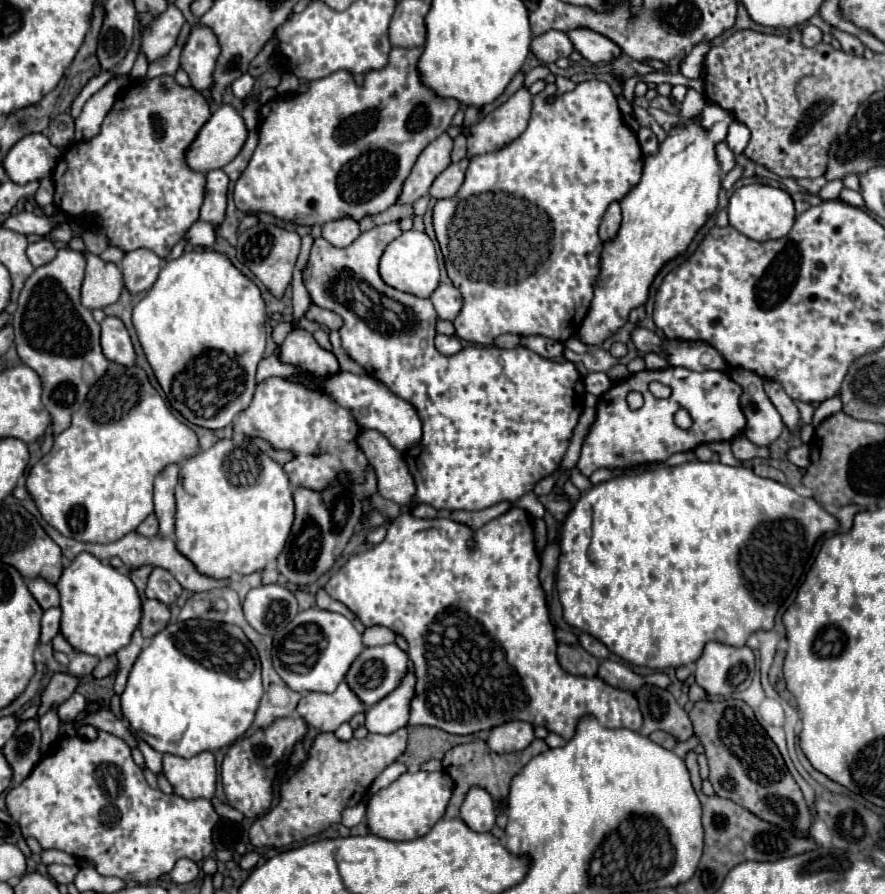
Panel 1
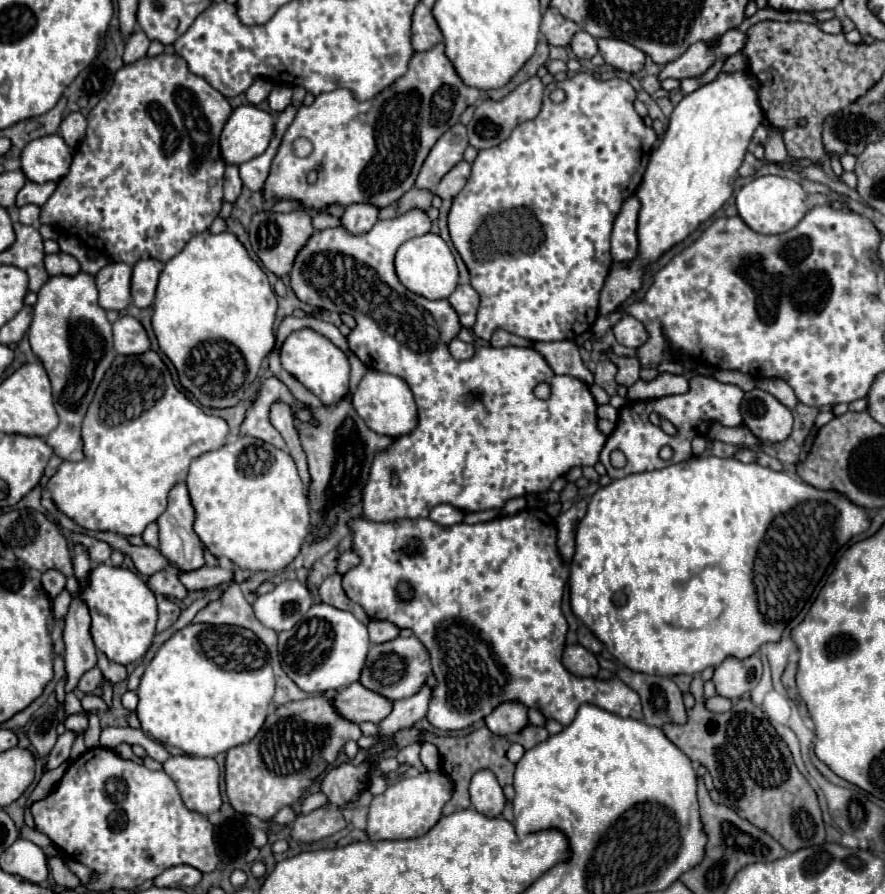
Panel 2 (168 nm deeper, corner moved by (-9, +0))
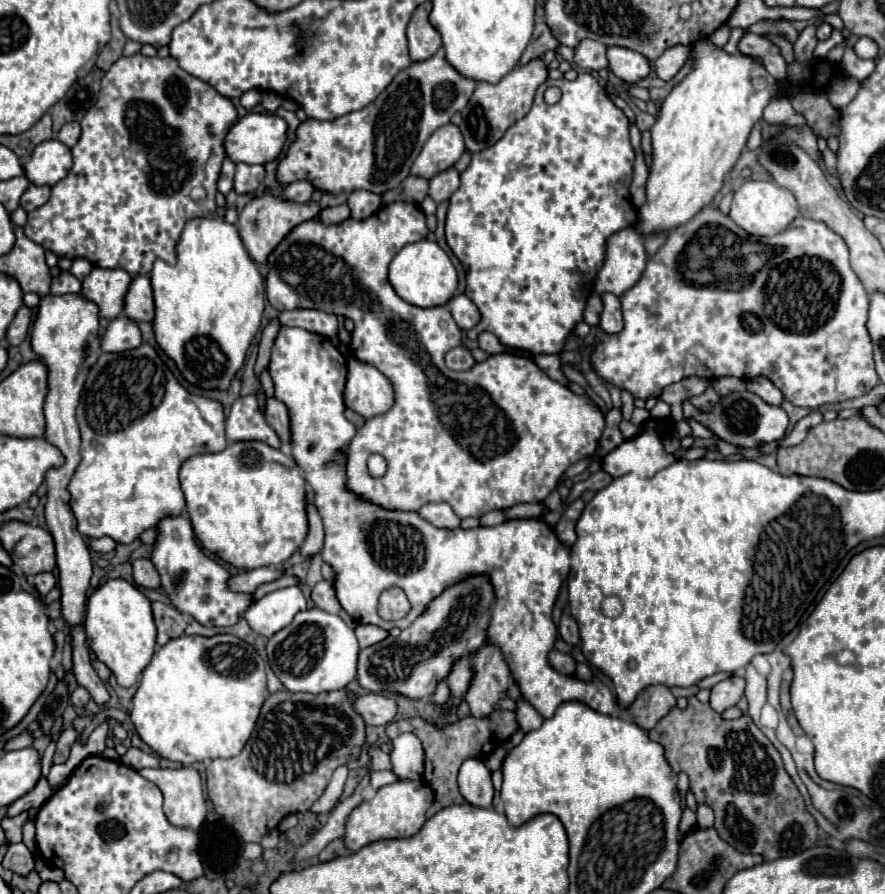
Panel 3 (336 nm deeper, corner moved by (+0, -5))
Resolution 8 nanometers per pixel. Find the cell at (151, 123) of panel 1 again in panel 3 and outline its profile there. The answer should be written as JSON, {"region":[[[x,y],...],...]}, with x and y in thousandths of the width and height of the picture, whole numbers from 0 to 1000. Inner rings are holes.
{"region":[[[154,59],[154,62],[147,62],[147,64],[136,64],[131,70],[127,70],[127,75],[115,86],[115,97],[113,97],[111,113],[106,115],[106,120],[90,135],[93,151],[90,151],[88,162],[81,164],[84,185],[81,185],[79,194],[59,209],[59,218],[56,218],[56,225],[52,229],[47,229],[45,234],[32,238],[32,249],[27,254],[29,265],[34,265],[38,272],[47,274],[50,279],[59,281],[63,287],[77,287],[77,290],[95,287],[106,299],[140,301],[149,310],[167,308],[169,301],[172,301],[172,294],[176,290],[197,292],[197,279],[199,279],[201,265],[203,265],[210,247],[215,243],[235,243],[235,240],[242,240],[242,236],[244,236],[244,225],[242,225],[242,220],[244,220],[244,202],[246,202],[246,196],[249,196],[249,185],[251,185],[251,180],[255,176],[253,155],[255,155],[258,147],[262,144],[262,140],[267,135],[269,135],[269,124],[267,124],[264,115],[258,109],[249,106],[242,97],[237,97],[228,88],[210,82],[201,73],[199,66],[194,66],[194,64],[188,64],[188,66],[163,64],[160,59]],[[221,211],[228,211],[231,220],[221,220],[219,218]]]}

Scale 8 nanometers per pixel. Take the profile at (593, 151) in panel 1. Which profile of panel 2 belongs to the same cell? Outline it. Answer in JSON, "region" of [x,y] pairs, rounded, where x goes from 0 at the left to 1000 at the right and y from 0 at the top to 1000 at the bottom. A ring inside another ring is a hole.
{"region":[[[661,81],[650,83],[647,87],[641,87],[641,89],[650,89],[650,92],[625,92],[616,98],[614,121],[605,134],[586,139],[577,148],[577,152],[573,157],[568,157],[564,163],[541,168],[539,179],[534,181],[534,192],[532,192],[525,210],[521,213],[521,217],[514,219],[512,230],[507,235],[507,262],[510,262],[512,275],[521,284],[521,289],[530,302],[530,309],[532,309],[532,320],[537,322],[537,327],[544,333],[544,340],[539,347],[539,358],[537,358],[532,371],[548,383],[555,380],[559,369],[573,369],[573,371],[584,374],[589,378],[595,378],[600,383],[605,383],[605,380],[614,380],[614,383],[620,380],[623,383],[623,380],[650,380],[670,367],[670,362],[677,353],[677,327],[679,327],[681,315],[684,315],[684,311],[690,302],[690,295],[693,295],[690,275],[688,275],[688,262],[690,262],[693,246],[695,246],[704,224],[715,219],[720,208],[724,206],[727,192],[729,192],[731,181],[733,181],[736,163],[740,161],[738,143],[731,143],[727,139],[724,130],[715,121],[718,101],[708,89],[702,89],[702,87],[672,89],[668,83],[661,83]],[[627,98],[638,101],[638,105],[641,105],[638,114],[625,116],[620,112],[620,103]]]}

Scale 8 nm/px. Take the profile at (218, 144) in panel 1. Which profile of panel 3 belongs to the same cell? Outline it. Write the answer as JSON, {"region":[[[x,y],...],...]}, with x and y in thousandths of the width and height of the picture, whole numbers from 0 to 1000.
{"region":[[[310,126],[276,129],[255,153],[255,173],[264,182],[298,185],[316,176],[325,138]]]}

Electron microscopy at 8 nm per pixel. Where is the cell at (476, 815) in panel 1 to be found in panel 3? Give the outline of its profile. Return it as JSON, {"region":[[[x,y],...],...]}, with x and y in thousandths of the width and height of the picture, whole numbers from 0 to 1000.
{"region":[[[527,849],[518,862],[518,880],[524,894],[538,903],[556,900],[556,871],[545,849]]]}

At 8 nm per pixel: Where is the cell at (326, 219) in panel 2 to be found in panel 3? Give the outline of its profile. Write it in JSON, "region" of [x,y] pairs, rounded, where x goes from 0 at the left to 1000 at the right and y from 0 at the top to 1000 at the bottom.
{"region":[[[391,227],[382,229],[382,232],[368,232],[359,240],[359,245],[366,247],[366,249],[384,249],[384,247],[389,247],[393,243],[395,243],[395,232]]]}

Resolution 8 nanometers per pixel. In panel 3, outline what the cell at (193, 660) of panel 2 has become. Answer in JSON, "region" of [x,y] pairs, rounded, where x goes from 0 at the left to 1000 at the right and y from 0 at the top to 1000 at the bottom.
{"region":[[[264,710],[212,713],[183,721],[160,753],[147,802],[163,831],[181,847],[217,856],[244,847],[267,847],[303,777],[298,739],[285,721]]]}

